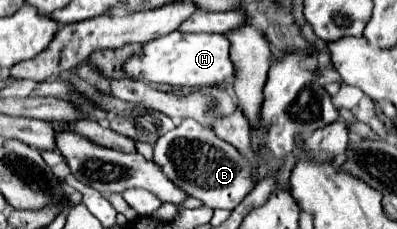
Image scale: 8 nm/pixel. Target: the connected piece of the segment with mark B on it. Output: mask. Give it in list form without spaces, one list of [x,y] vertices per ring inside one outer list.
[[[184,119],[176,129],[168,131],[166,135],[162,135],[156,145],[154,145],[154,161],[164,169],[164,173],[168,173],[168,179],[174,181],[176,185],[180,185],[180,189],[184,189],[190,197],[200,199],[204,205],[216,209],[234,209],[252,189],[252,181],[250,181],[250,165],[248,161],[228,143],[220,141],[210,129],[204,129],[202,125],[198,125],[192,119]]]

